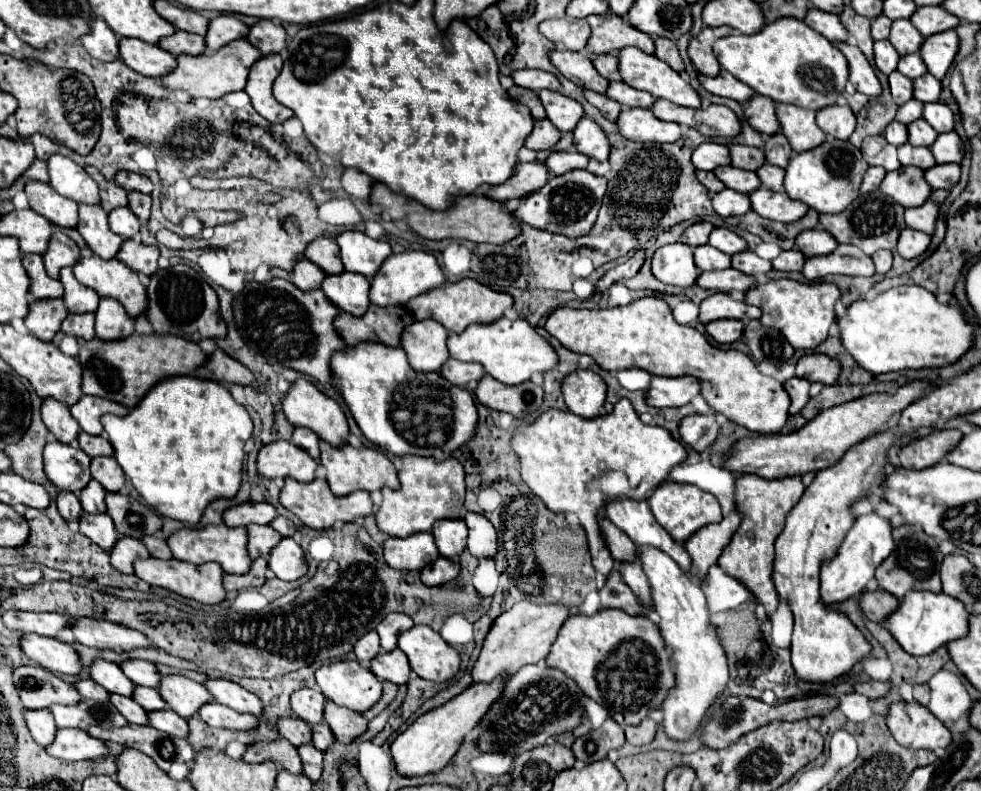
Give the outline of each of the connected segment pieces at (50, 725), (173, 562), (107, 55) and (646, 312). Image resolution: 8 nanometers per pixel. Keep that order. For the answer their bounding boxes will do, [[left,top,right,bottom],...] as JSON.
[[24,710,56,746],[134,558,226,604],[80,18,118,62],[544,296,790,434]]

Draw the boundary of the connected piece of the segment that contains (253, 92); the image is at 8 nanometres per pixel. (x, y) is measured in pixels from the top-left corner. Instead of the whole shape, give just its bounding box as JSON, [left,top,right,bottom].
[244,54,294,124]

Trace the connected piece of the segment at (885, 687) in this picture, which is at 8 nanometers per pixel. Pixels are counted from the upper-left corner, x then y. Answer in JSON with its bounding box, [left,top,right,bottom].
[854,680,890,700]

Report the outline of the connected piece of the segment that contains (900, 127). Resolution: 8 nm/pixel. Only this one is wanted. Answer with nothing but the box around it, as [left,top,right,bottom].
[884,122,908,146]

